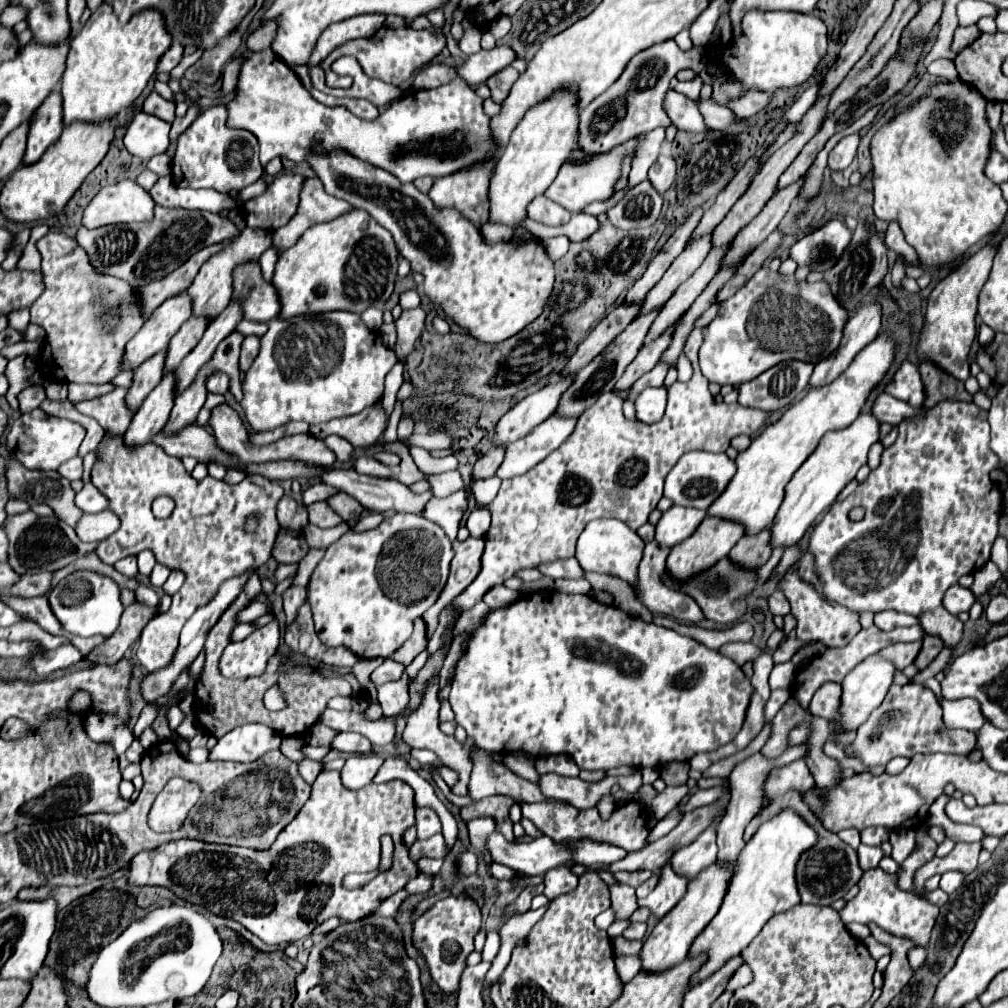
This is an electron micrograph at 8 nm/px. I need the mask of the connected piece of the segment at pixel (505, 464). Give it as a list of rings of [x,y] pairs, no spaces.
[[[549,416],[525,438],[505,448],[505,458],[497,468],[497,476],[501,480],[507,480],[529,472],[537,462],[541,462],[545,456],[549,456],[555,448],[561,446],[561,442],[573,432],[575,422],[577,418]]]

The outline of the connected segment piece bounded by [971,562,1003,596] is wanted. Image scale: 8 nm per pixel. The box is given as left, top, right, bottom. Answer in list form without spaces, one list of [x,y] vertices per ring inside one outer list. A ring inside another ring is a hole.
[[[993,562],[985,564],[985,568],[979,568],[973,576],[975,576],[975,582],[973,582],[973,586],[971,586],[971,592],[973,592],[975,596],[987,592],[989,586],[997,584],[997,582],[1003,578],[1001,570],[999,570],[997,564],[993,564]]]

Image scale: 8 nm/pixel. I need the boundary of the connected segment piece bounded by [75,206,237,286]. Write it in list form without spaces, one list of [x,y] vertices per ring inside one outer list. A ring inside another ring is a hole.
[[[155,208],[155,218],[149,224],[111,224],[101,228],[77,230],[77,244],[87,252],[89,264],[95,272],[105,276],[117,276],[131,286],[145,286],[153,280],[161,280],[173,270],[177,270],[193,252],[203,246],[217,244],[237,234],[237,226],[229,218],[223,218],[205,210],[185,210],[185,208]],[[139,268],[139,274],[137,274]]]

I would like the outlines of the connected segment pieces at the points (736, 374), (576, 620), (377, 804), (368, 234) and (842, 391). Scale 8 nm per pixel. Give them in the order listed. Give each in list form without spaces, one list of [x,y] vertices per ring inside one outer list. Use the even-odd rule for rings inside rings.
[[[767,266],[745,284],[735,296],[725,300],[721,304],[721,310],[717,318],[707,326],[705,332],[705,342],[699,350],[699,364],[701,372],[705,378],[711,382],[717,382],[721,386],[731,384],[739,386],[743,382],[753,380],[773,364],[779,364],[781,360],[809,360],[817,364],[833,348],[837,348],[841,336],[843,336],[843,326],[847,322],[847,310],[841,308],[835,300],[835,296],[829,290],[829,284],[817,282],[817,284],[807,284],[807,282],[797,282],[795,276],[781,276],[779,272],[769,272]]]
[[[539,592],[527,598],[519,598],[517,602],[491,610],[487,620],[479,630],[473,632],[469,640],[469,648],[459,660],[455,668],[455,678],[451,682],[451,694],[449,702],[455,712],[455,720],[459,726],[467,730],[467,736],[471,736],[481,748],[493,750],[493,752],[523,752],[533,758],[549,756],[549,754],[567,754],[575,760],[579,768],[585,770],[609,770],[617,766],[633,766],[633,768],[657,768],[667,762],[687,762],[695,754],[701,752],[713,752],[727,742],[731,742],[745,722],[745,712],[749,708],[749,700],[753,696],[751,680],[745,676],[743,668],[733,662],[731,658],[725,658],[719,650],[709,650],[707,646],[695,642],[693,638],[681,636],[671,628],[657,626],[653,622],[643,622],[635,616],[625,614],[623,610],[615,606],[605,606],[597,602],[595,598],[587,594],[563,594],[563,592]]]
[[[323,772],[313,782],[313,792],[299,814],[289,826],[281,830],[273,846],[267,850],[207,844],[201,840],[173,840],[155,850],[141,852],[133,858],[129,868],[129,886],[161,886],[171,890],[177,898],[201,906],[217,916],[235,920],[243,924],[251,934],[259,936],[269,946],[279,946],[283,942],[297,942],[309,936],[309,930],[331,916],[339,916],[345,922],[355,922],[367,918],[379,900],[395,894],[405,886],[405,882],[417,874],[417,864],[409,858],[403,846],[403,832],[415,822],[415,792],[407,782],[393,780],[385,784],[369,784],[361,790],[347,790],[341,784],[339,772]],[[391,834],[395,842],[393,862],[389,870],[377,872],[377,876],[359,890],[345,890],[341,880],[349,872],[371,872],[379,870],[381,844],[379,838]]]
[[[351,210],[331,222],[321,222],[303,232],[303,236],[285,252],[279,254],[273,272],[273,286],[277,288],[279,296],[279,318],[289,320],[301,314],[317,314],[317,312],[331,312],[331,310],[347,310],[361,314],[363,310],[373,306],[381,306],[393,292],[393,284],[397,278],[397,248],[393,236],[381,228],[365,210]],[[357,246],[357,264],[349,264],[351,256],[355,254]]]
[[[879,334],[873,344],[865,346],[865,350],[855,356],[855,360],[837,380],[827,386],[807,390],[807,394],[791,408],[787,408],[775,424],[769,424],[757,438],[753,438],[745,452],[739,452],[735,458],[737,474],[727,484],[725,492],[707,508],[707,516],[719,516],[723,520],[741,524],[747,536],[755,536],[765,530],[769,520],[773,520],[773,512],[777,512],[777,504],[781,504],[781,492],[785,490],[785,484],[793,478],[797,468],[807,460],[807,456],[813,452],[813,448],[817,448],[819,440],[827,432],[843,430],[859,416],[869,390],[891,366],[893,354],[895,340]]]

